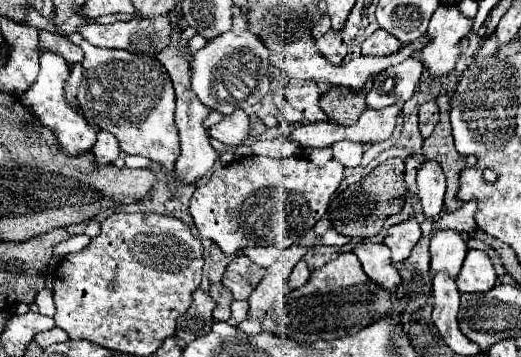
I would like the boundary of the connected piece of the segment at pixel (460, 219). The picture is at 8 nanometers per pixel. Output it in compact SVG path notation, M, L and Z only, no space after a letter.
M465 202L459 210L455 210L455 212L445 212L439 220L433 222L433 232L435 232L437 228L453 228L453 230L457 230L457 232L471 234L471 232L477 229L475 208L477 208L475 202Z

